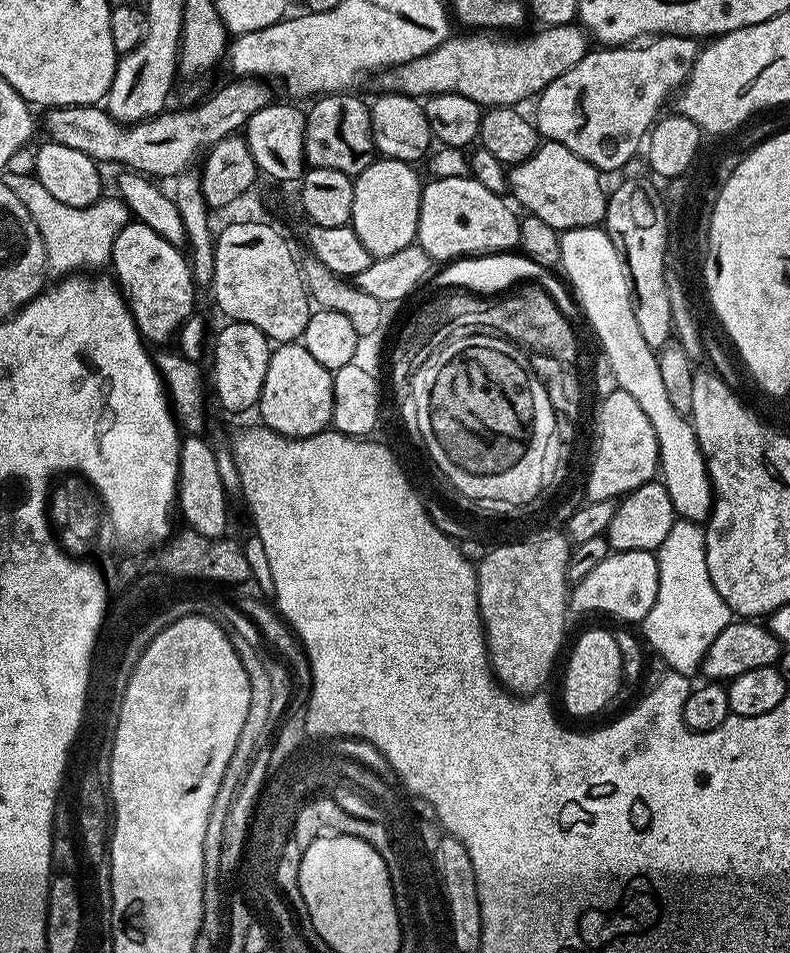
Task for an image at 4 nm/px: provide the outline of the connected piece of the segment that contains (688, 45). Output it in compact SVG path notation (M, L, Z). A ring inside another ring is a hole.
M660 34L647 42L636 42L631 46L600 46L590 50L582 62L578 62L578 66L554 78L554 82L539 93L535 101L536 130L545 141L553 140L566 146L566 150L574 150L578 158L590 162L601 173L616 172L631 162L632 155L639 148L641 151L648 133L661 115L660 107L667 100L669 103L673 93L687 80L697 55L698 44L693 37L671 34Z

